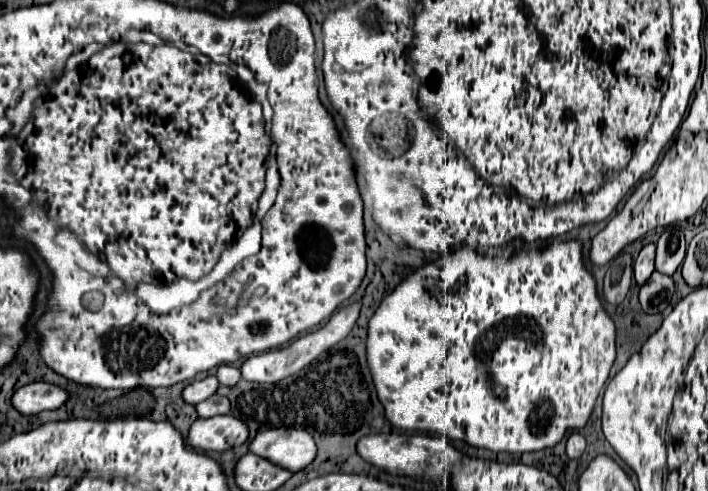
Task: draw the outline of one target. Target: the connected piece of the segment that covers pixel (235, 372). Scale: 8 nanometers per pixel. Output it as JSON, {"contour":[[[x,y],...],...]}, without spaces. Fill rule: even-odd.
{"contour":[[[219,366],[217,368],[217,378],[223,386],[235,386],[241,380],[241,372],[237,366]]]}

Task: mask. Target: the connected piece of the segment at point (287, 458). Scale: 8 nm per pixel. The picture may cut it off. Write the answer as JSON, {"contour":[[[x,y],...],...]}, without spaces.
{"contour":[[[271,428],[255,436],[251,442],[251,452],[291,472],[299,472],[315,460],[317,446],[313,436],[305,430]]]}

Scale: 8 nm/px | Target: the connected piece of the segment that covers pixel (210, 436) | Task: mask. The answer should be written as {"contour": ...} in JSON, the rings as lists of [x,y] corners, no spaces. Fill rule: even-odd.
{"contour":[[[225,414],[225,416],[207,418],[207,420],[197,418],[187,436],[187,444],[205,452],[209,450],[225,452],[241,446],[247,438],[249,438],[249,428],[243,424],[243,420],[237,420],[235,416]]]}

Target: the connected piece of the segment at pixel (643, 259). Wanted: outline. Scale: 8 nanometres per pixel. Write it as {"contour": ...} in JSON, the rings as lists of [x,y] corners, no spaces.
{"contour":[[[647,244],[643,246],[643,250],[635,260],[635,282],[639,286],[643,286],[655,270],[655,250],[657,250],[655,244]]]}

